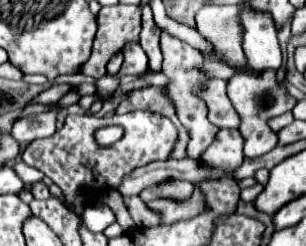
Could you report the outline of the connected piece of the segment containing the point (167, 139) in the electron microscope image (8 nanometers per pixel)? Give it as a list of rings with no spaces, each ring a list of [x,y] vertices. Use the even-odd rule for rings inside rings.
[[[133,111],[133,113],[125,113],[125,115],[113,115],[111,119],[103,119],[103,117],[93,117],[93,127],[105,127],[105,125],[121,125],[125,127],[125,135],[121,141],[117,141],[111,147],[97,147],[93,145],[93,153],[89,153],[89,157],[85,157],[85,115],[69,115],[65,119],[63,129],[59,129],[55,135],[47,137],[47,139],[37,139],[33,143],[29,143],[23,151],[23,161],[39,171],[43,171],[67,197],[67,201],[71,201],[77,209],[77,215],[81,215],[83,209],[83,201],[85,195],[89,193],[103,193],[105,187],[117,187],[121,177],[129,171],[135,169],[135,165],[147,165],[153,159],[167,159],[167,155],[171,153],[175,139],[177,139],[177,131],[175,125],[157,115],[157,113],[149,113],[149,111]]]

